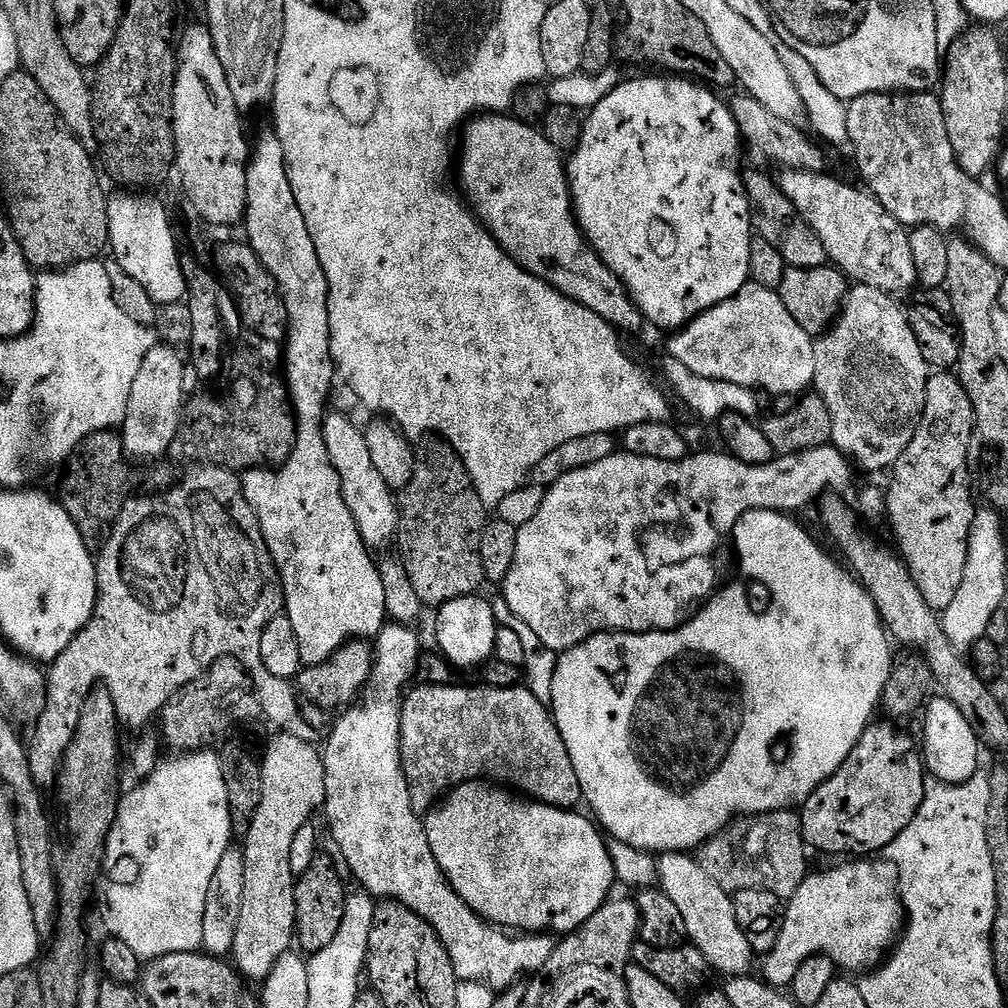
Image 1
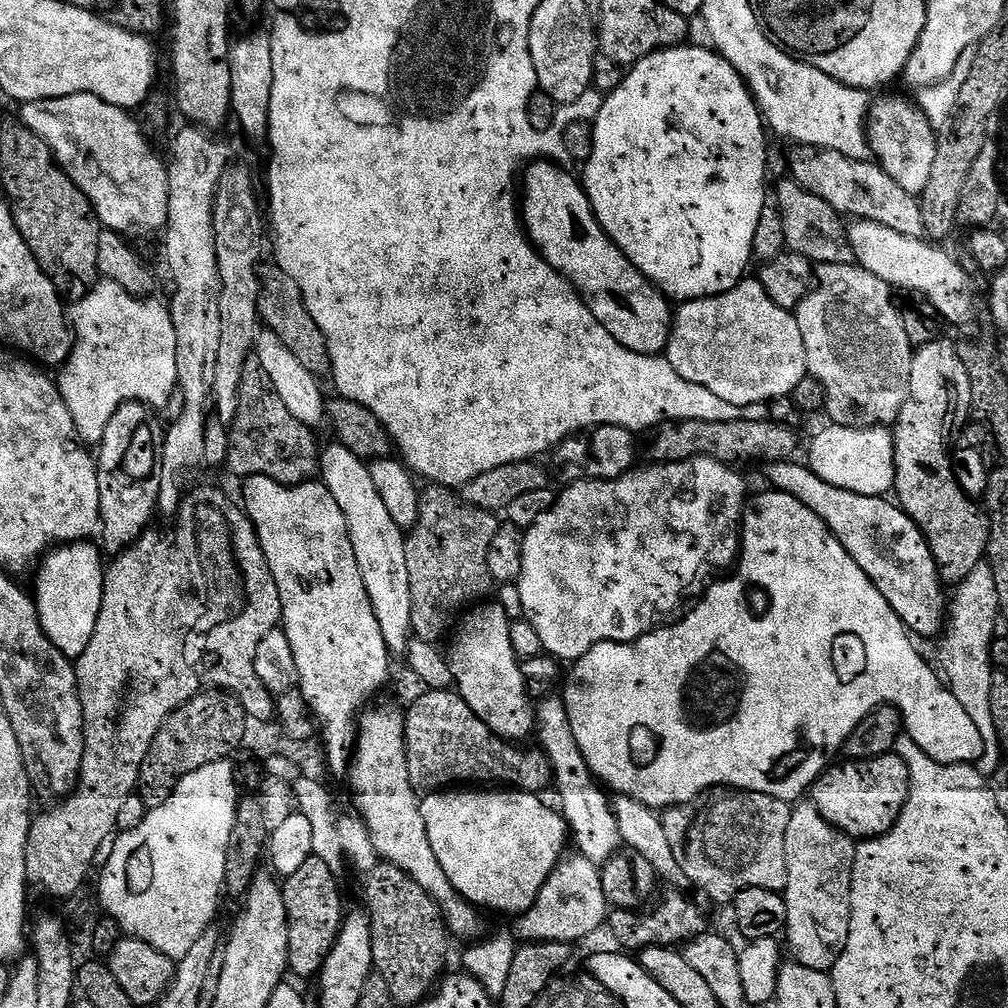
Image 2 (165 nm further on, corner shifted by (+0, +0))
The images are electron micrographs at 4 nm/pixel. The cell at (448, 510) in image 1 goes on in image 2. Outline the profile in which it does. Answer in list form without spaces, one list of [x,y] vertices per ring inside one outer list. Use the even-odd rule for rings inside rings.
[[[428,486],[428,489],[425,487],[421,491],[418,522],[406,536],[408,545],[406,570],[410,570],[412,631],[415,639],[439,641],[439,636],[444,631],[447,633],[453,627],[454,621],[465,609],[483,601],[487,597],[484,595],[494,588],[490,566],[487,565],[487,554],[490,552],[491,542],[494,541],[497,527],[497,513],[487,512],[478,506],[467,504],[463,497],[453,489]]]

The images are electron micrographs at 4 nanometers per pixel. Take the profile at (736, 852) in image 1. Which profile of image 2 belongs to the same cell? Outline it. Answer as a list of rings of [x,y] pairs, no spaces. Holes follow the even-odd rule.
[[[710,788],[703,796],[695,796],[688,804],[681,804],[674,808],[669,808],[663,813],[664,829],[666,830],[666,838],[670,841],[670,850],[674,850],[674,858],[678,858],[678,866],[682,870],[685,881],[696,888],[701,888],[706,895],[712,900],[724,906],[731,905],[736,896],[742,890],[750,890],[751,888],[761,888],[762,890],[774,890],[783,893],[788,875],[786,874],[786,826],[790,826],[790,814],[793,805],[787,800],[779,800],[770,794],[758,794],[757,792],[745,792],[742,788]]]

